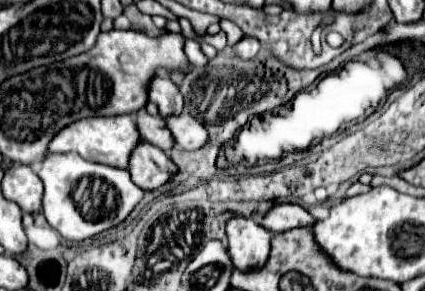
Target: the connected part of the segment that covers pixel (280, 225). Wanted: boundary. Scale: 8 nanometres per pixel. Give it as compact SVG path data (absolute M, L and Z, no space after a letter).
M281 203L281 205L275 205L265 215L261 225L265 229L269 229L271 233L285 233L293 227L313 227L313 221L315 221L315 217L301 205Z

